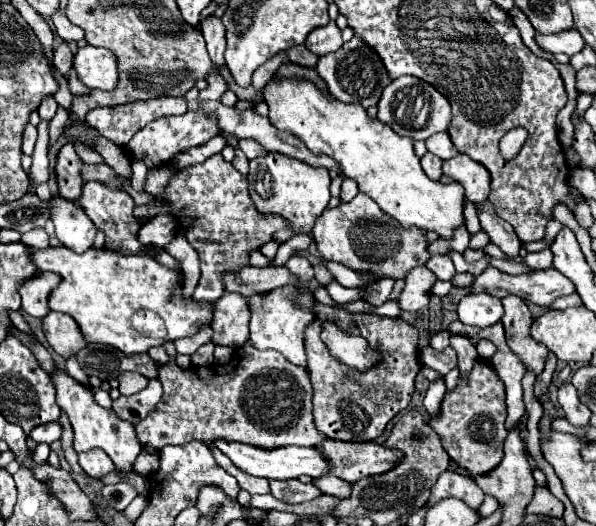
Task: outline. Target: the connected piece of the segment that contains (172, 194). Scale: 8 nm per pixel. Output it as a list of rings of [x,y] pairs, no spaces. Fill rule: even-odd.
[[[221,154],[207,158],[203,164],[195,164],[177,172],[171,178],[167,194],[163,198],[171,204],[169,210],[155,206],[137,206],[135,216],[139,220],[153,218],[157,214],[173,214],[175,218],[185,218],[185,236],[191,242],[191,246],[201,254],[201,280],[193,292],[193,300],[197,302],[217,300],[225,292],[221,280],[223,270],[239,270],[241,266],[249,264],[249,250],[269,242],[277,230],[285,230],[285,220],[281,220],[281,216],[261,216],[261,212],[249,196],[247,178],[241,172],[237,172],[231,166],[231,162],[227,162]],[[177,210],[183,210],[183,214],[179,214]],[[199,240],[207,240],[217,246],[205,244],[203,248],[201,244],[199,248]]]

